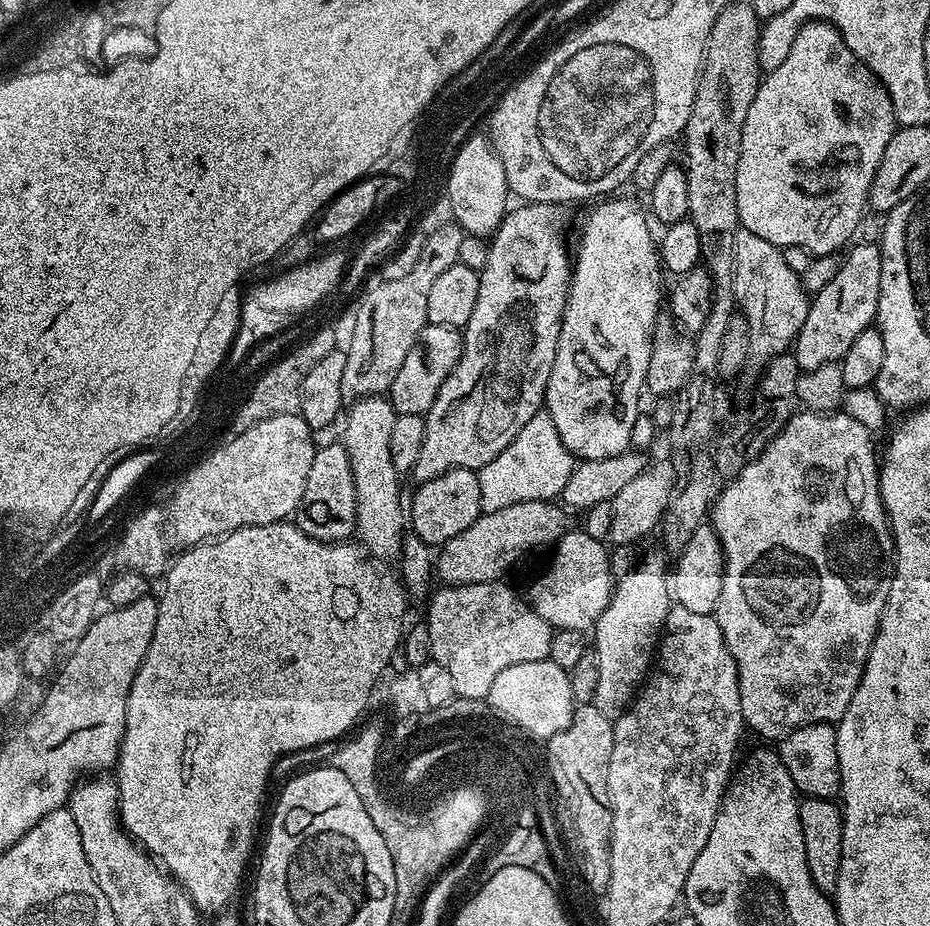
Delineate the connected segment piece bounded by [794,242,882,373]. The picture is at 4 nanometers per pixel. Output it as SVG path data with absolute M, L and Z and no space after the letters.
M876 242L855 244L843 253L844 260L842 256L834 278L830 278L830 282L811 297L806 322L802 322L802 330L794 341L794 355L801 373L836 364L846 350L850 350L854 338L858 338L862 330L873 327L882 278L880 246Z

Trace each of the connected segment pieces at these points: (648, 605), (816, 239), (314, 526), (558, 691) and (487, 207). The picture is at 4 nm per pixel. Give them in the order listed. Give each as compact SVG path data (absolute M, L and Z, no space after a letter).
M663 551L643 553L632 572L618 580L612 597L596 619L594 651L598 664L598 688L595 703L602 714L621 716L639 693L658 651L668 609L674 599L670 591L670 564Z
M809 20L798 30L782 66L761 79L754 102L746 110L746 122L742 122L736 171L741 229L766 238L781 250L802 246L813 257L839 253L853 239L852 231L866 213L871 182L897 129L894 106L884 85L846 46L834 25Z
M343 443L322 445L315 451L299 508L295 513L298 528L308 537L328 543L347 541L355 531L357 488L354 484L353 466Z
M552 660L518 662L518 666L506 666L506 670L494 678L494 686L490 689L501 712L528 725L533 731L554 735L566 730L572 722L574 703L569 669L554 666Z
M469 138L468 147L461 151L456 167L450 170L452 203L449 205L451 219L459 224L469 236L488 238L495 233L509 211L510 193L506 182L506 170L494 150L488 149L484 140Z

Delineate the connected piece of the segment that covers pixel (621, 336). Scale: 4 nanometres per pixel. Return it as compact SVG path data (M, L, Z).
M608 198L603 202L597 203L592 213L584 220L584 225L580 228L580 245L574 248L574 267L572 269L572 278L568 286L568 301L564 307L564 317L562 318L562 330L558 334L558 350L554 354L554 366L550 370L550 378L548 379L548 389L544 395L544 402L546 405L546 411L550 414L550 418L554 418L554 426L558 426L558 438L562 438L562 446L566 446L566 450L570 450L573 457L576 458L603 458L605 456L620 456L623 452L629 451L630 448L630 430L632 429L632 417L641 415L642 408L640 408L640 391L643 393L645 391L646 385L644 379L648 373L648 367L650 366L650 350L652 349L652 333L658 323L658 317L660 308L662 312L662 292L660 296L660 276L662 277L662 265L660 262L660 253L658 251L657 241L652 240L652 232L648 229L648 224L650 225L649 217L635 204L632 200L612 200L616 198Z

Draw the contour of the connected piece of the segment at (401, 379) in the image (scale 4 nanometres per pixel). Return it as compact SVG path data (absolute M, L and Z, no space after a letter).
M425 324L414 346L410 346L410 354L406 354L398 375L386 393L397 413L402 416L427 416L430 406L434 406L434 398L438 398L442 382L446 382L446 378L454 370L463 349L464 337L461 329L441 324Z

